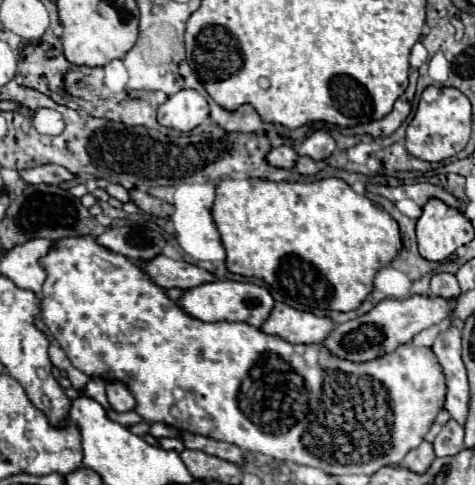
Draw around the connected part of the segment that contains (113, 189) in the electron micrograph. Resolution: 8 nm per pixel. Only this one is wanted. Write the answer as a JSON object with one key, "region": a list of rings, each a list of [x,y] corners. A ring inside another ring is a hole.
{"region":[[[98,179],[98,181],[96,181],[96,185],[98,185],[100,189],[104,189],[110,197],[116,197],[116,199],[118,199],[118,201],[122,201],[122,203],[130,201],[128,191],[126,191],[122,185],[118,185],[118,183],[110,183],[110,181],[106,181],[106,179]]]}

